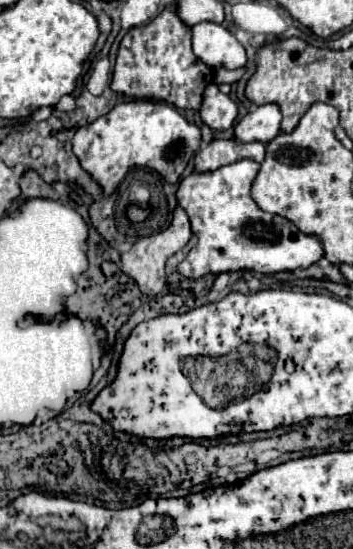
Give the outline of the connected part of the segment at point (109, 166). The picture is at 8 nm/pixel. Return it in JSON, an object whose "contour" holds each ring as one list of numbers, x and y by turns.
{"contour":[[151,100,121,102,109,114,77,128,73,136,73,152,79,158,81,168,91,174,105,196,111,196,117,190,131,166,147,166,157,170,167,182,179,182,181,172,199,144,201,132,195,124,189,124,173,106]]}

